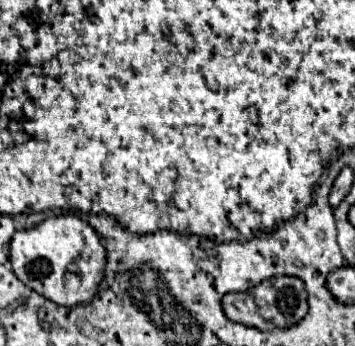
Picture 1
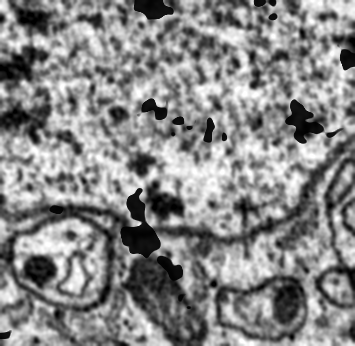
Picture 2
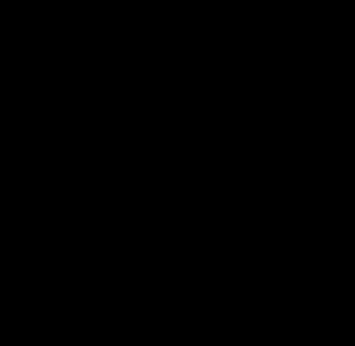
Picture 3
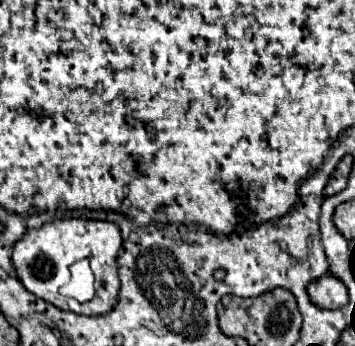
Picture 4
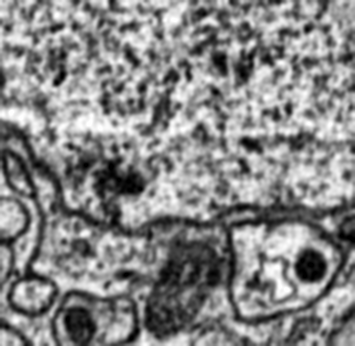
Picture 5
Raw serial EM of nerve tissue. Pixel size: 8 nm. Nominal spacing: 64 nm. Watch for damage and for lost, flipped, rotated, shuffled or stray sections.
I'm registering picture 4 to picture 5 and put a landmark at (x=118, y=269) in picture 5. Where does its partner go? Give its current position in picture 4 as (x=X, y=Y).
(x=236, y=269)

